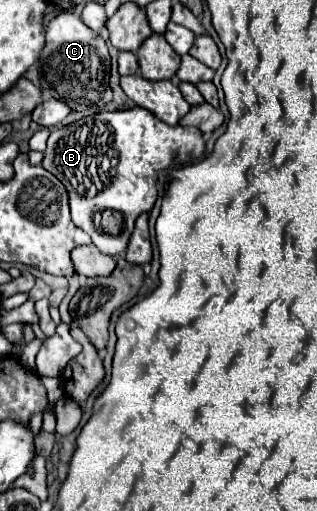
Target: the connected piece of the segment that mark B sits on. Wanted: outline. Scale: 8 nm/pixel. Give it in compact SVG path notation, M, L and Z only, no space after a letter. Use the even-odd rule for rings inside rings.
M134 107L96 113L54 129L46 143L42 167L64 183L70 197L72 221L92 237L92 243L100 251L114 257L126 251L138 215L154 207L158 171L203 156L204 139L196 127L166 125L148 109ZM106 209L122 213L124 227L120 235L100 233L94 227L94 213Z

